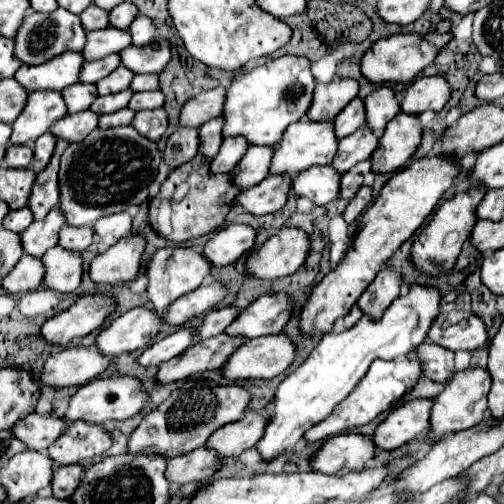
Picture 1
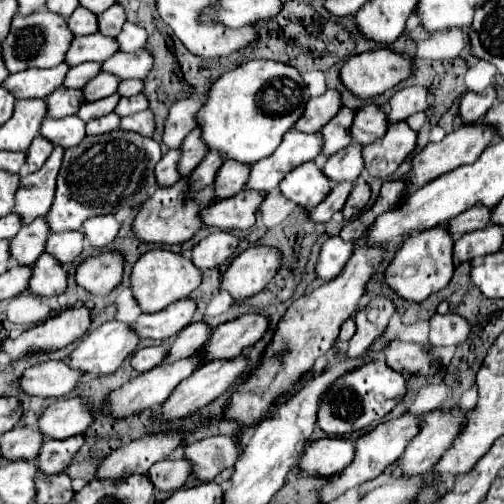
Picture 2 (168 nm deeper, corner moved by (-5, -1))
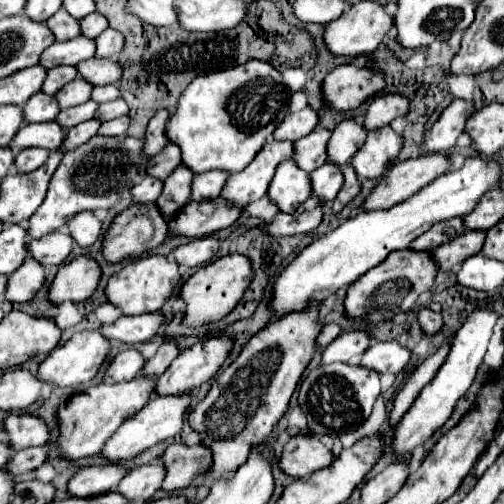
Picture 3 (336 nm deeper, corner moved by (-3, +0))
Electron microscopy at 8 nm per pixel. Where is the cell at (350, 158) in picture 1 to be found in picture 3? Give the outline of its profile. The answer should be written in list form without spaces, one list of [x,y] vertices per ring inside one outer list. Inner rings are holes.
[[[326,161],[322,167],[318,167],[316,171],[310,173],[310,181],[312,181],[314,195],[318,195],[320,199],[326,199],[326,201],[332,201],[338,195],[338,191],[342,189],[344,175],[336,163]]]

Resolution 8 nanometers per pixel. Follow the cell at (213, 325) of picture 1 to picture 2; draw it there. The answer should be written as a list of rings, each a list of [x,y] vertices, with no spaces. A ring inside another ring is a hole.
[[[194,322],[186,326],[168,346],[170,356],[166,356],[166,362],[174,362],[186,356],[192,356],[208,338],[210,338],[210,328],[204,322]]]

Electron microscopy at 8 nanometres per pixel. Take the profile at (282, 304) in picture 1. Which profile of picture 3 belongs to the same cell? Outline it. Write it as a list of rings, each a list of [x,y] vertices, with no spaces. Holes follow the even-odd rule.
[[[218,335],[218,337],[204,337],[202,341],[198,341],[196,345],[184,349],[168,367],[168,371],[164,375],[160,375],[156,379],[156,393],[160,395],[170,395],[170,393],[184,393],[184,391],[192,391],[196,387],[200,387],[202,383],[214,379],[220,371],[220,367],[224,365],[224,361],[228,359],[230,351],[234,347],[234,337],[228,335]]]

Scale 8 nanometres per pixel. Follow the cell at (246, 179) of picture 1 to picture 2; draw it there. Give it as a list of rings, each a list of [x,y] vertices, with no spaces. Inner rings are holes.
[[[226,160],[222,164],[222,168],[218,168],[216,178],[214,178],[214,192],[216,198],[230,198],[234,194],[238,194],[240,190],[244,190],[246,186],[246,178],[250,174],[250,168],[246,164],[234,162],[234,160]]]

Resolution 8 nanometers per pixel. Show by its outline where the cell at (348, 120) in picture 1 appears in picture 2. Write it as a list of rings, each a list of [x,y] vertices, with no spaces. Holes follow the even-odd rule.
[[[342,108],[322,130],[322,156],[332,156],[334,152],[346,148],[350,144],[350,124],[354,120],[354,110]]]

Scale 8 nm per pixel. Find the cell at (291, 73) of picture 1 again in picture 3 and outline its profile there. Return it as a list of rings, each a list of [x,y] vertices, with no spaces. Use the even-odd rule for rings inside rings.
[[[250,59],[244,65],[224,69],[224,71],[214,71],[208,75],[200,75],[196,81],[184,89],[176,111],[172,113],[168,121],[168,139],[172,143],[178,143],[182,149],[182,163],[190,167],[194,173],[204,173],[212,169],[220,171],[242,171],[264,147],[268,137],[276,131],[276,127],[284,121],[284,117],[290,113],[290,95],[292,91],[284,85],[284,77],[278,69],[272,67],[268,61],[260,59]]]

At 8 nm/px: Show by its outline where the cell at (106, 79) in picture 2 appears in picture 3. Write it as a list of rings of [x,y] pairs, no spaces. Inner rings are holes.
[[[76,77],[72,83],[64,85],[58,93],[56,93],[56,101],[60,103],[60,107],[74,107],[74,105],[82,105],[92,97],[92,89],[94,85],[88,83],[82,77]]]

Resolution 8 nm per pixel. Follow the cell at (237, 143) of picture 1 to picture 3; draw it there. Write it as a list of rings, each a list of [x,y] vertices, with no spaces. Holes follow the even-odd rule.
[[[180,165],[176,167],[176,171],[164,181],[164,191],[160,195],[160,199],[156,201],[156,205],[160,207],[162,215],[176,215],[188,201],[190,201],[190,193],[192,193],[192,179],[194,173]]]

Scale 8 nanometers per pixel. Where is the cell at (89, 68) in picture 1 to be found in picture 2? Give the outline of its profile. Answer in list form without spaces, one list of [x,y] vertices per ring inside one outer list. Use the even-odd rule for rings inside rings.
[[[86,62],[80,66],[70,68],[70,72],[66,74],[66,88],[82,88],[86,86],[96,74],[100,72],[100,64],[98,62]]]

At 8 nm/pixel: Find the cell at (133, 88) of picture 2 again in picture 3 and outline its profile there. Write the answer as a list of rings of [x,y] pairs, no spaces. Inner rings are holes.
[[[116,83],[104,85],[104,87],[94,87],[94,91],[92,91],[92,101],[96,101],[96,103],[108,103],[108,101],[114,101],[116,97],[120,97],[120,87]]]

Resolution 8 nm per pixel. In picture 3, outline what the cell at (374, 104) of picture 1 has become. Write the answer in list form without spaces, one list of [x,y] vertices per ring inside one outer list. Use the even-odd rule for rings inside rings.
[[[346,119],[332,131],[330,143],[328,143],[328,155],[334,163],[344,165],[352,159],[352,155],[364,145],[368,131],[364,131],[362,123],[356,123],[354,119]]]

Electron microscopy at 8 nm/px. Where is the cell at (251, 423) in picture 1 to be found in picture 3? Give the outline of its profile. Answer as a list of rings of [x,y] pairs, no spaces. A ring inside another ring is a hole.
[[[198,443],[198,445],[168,445],[162,455],[164,467],[168,471],[164,479],[164,491],[178,491],[194,483],[200,475],[204,475],[212,467],[212,451]]]

